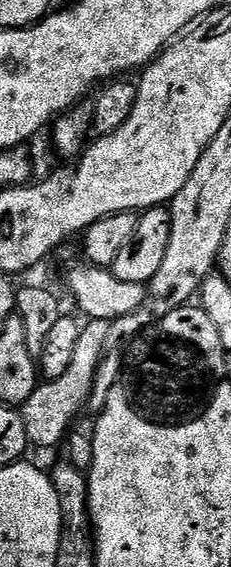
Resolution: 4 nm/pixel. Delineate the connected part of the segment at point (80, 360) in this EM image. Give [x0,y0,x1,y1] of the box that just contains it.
[21,320,109,449]

